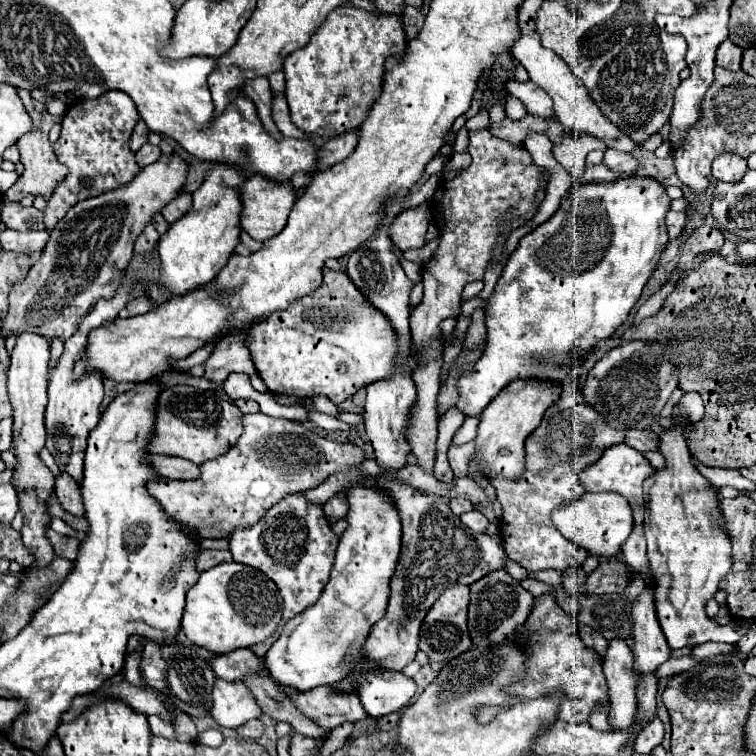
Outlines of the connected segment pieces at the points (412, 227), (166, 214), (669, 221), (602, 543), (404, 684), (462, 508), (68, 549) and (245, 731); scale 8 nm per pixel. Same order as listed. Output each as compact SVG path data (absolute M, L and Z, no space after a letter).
M424 205L420 209L408 209L396 217L390 225L392 241L400 251L408 249L422 249L426 245L426 231L428 231L430 207Z
M182 193L180 197L172 199L172 201L162 209L162 217L164 217L168 223L174 223L178 217L182 217L182 215L190 209L190 203L192 203L192 195L190 195L190 193Z
M668 211L666 213L666 227L668 227L668 237L678 237L680 235L680 229L684 229L684 213L678 213L678 211Z
M584 493L572 503L558 507L552 513L552 523L568 541L586 549L590 555L614 557L632 533L632 509L618 493Z
M376 671L358 675L360 681L360 701L370 717L384 717L402 711L416 695L416 683L404 673L378 675Z
M456 497L456 499L450 499L450 511L452 511L452 513L456 513L456 515L462 515L462 513L466 513L466 511L470 511L470 509L474 509L474 505L472 505L470 501L466 501L466 499L460 499L460 497Z
M46 529L46 537L48 537L50 543L56 547L56 553L58 553L58 555L68 557L68 559L74 561L78 539L74 539L74 537L66 537L66 535L60 535L60 533L52 531L52 529Z
M250 719L250 721L246 721L244 725L240 725L238 729L236 729L236 733L238 733L238 737L242 737L242 739L258 739L258 737L262 737L262 733L264 733L264 723L260 721L260 719Z

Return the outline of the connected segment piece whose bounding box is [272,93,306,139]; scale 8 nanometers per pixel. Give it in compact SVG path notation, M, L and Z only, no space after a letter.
M274 93L274 99L272 99L272 119L276 123L276 127L280 129L282 135L286 137L298 137L298 139L304 139L306 133L300 131L298 127L292 125L290 121L290 111L288 111L288 105L286 105L286 99L284 95L280 93Z

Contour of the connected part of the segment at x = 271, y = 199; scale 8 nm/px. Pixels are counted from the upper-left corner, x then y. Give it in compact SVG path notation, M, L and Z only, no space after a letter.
M252 175L244 179L240 187L240 199L242 199L242 217L240 217L240 227L256 241L268 241L284 229L288 213L294 205L294 189L292 185L272 185L266 177Z

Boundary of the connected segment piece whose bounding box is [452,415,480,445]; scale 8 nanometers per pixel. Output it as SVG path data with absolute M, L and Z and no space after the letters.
M480 416L466 417L462 426L455 433L452 444L462 445L472 441L476 437Z

